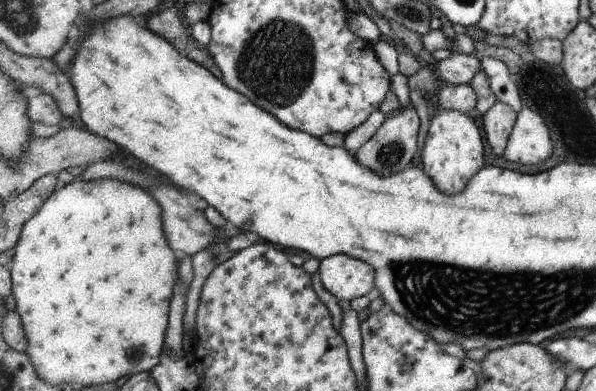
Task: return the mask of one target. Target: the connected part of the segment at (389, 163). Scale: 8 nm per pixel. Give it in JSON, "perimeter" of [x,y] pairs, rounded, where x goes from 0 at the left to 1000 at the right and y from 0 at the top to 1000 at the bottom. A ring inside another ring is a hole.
{"perimeter":[[[668,184],[658,207],[659,235],[664,243],[664,253],[669,263],[669,279],[664,279],[663,289],[656,292],[646,315],[633,330],[629,350],[622,355],[622,366],[609,371],[602,386],[599,386],[599,402],[633,432],[633,437],[643,437],[643,442],[656,442],[656,437],[669,437],[669,432],[680,432],[683,417],[690,417],[690,407],[696,402],[696,386],[703,376],[703,325],[706,315],[703,312],[703,297],[700,297],[700,281],[690,266],[686,253],[688,223],[683,217],[683,202],[680,192]]]}

